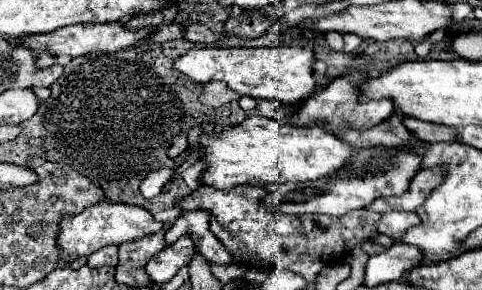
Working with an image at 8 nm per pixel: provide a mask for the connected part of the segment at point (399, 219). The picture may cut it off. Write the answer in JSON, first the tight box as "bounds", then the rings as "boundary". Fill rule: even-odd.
{"bounds":[376,212,420,242],"boundary":[[[384,212],[382,218],[378,220],[376,228],[378,228],[378,232],[382,232],[390,238],[394,236],[400,242],[404,236],[404,230],[408,230],[408,226],[414,226],[416,222],[420,222],[420,220],[416,218],[414,212]]]}

